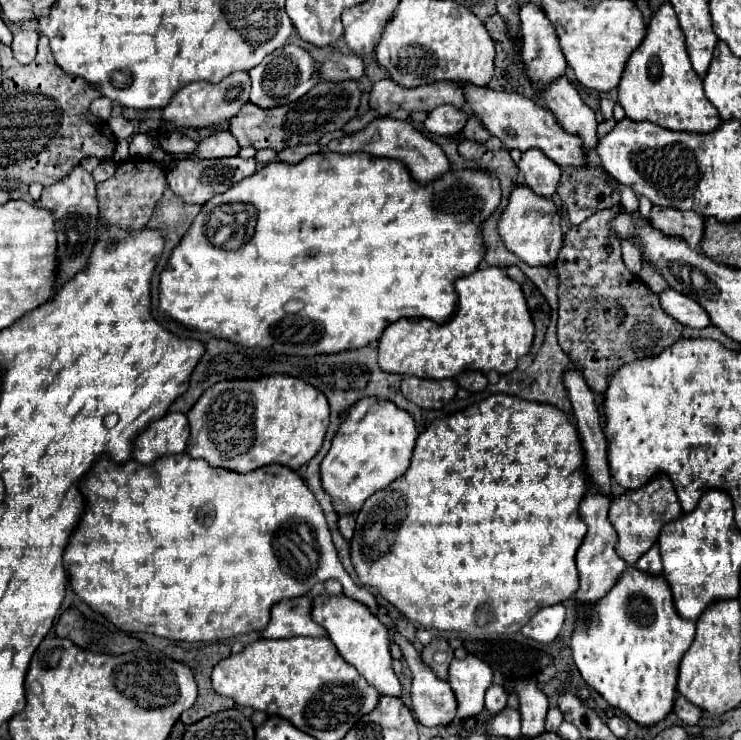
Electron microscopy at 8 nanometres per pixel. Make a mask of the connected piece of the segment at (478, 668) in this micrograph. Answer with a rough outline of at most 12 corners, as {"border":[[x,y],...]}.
{"border":[[476,656],[452,660],[458,716],[484,710],[492,668]]}

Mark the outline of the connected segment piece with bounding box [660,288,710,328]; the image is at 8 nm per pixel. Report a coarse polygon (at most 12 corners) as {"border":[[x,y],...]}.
{"border":[[672,288],[660,292],[660,306],[684,326],[706,328],[700,304]]}

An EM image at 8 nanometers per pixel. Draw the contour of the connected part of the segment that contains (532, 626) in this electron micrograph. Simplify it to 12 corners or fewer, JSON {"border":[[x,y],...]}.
{"border":[[542,608],[522,628],[532,640],[554,642],[566,608]]}

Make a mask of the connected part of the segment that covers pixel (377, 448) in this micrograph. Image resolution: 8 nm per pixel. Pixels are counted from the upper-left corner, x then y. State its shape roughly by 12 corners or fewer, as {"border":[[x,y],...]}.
{"border":[[388,400],[354,404],[320,466],[340,516],[400,478],[418,438]]}

